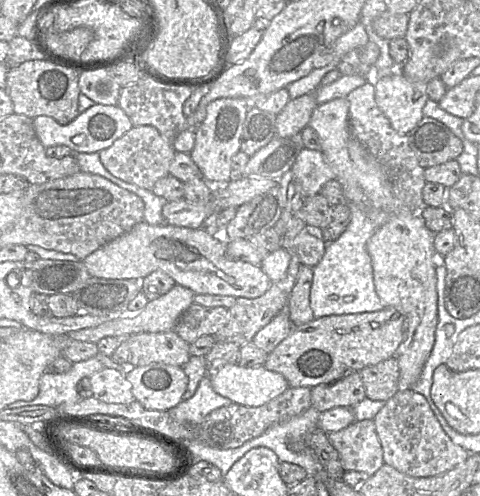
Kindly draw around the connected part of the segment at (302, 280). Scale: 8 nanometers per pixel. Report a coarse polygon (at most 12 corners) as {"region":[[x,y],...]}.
{"region":[[301,263],[286,306],[294,327],[315,318],[313,267]]}

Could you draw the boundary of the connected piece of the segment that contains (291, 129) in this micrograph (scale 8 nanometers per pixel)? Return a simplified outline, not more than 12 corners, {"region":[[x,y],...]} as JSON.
{"region":[[315,92],[290,99],[276,116],[275,135],[290,137],[309,124]]}

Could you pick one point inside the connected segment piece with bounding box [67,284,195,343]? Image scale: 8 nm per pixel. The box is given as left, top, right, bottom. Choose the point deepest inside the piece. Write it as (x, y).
(161, 314)

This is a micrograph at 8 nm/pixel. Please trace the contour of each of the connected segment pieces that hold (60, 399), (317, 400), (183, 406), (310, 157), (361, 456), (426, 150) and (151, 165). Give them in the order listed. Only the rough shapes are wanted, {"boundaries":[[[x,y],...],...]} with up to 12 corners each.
{"boundaries":[[[92,357],[62,374],[45,371],[33,400],[6,408],[58,407],[81,399],[78,382],[103,368]],[[359,372],[311,388],[311,407],[354,407],[366,397]],[[208,375],[194,395],[172,408],[180,422],[199,425],[233,402],[215,392]],[[304,147],[290,170],[304,196],[336,179],[321,150]],[[373,419],[327,433],[344,471],[384,464]],[[424,116],[406,135],[423,168],[456,160],[462,141]],[[133,126],[99,152],[115,177],[152,189],[176,151],[153,126]]]}

